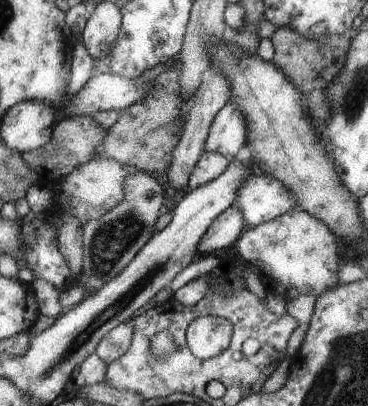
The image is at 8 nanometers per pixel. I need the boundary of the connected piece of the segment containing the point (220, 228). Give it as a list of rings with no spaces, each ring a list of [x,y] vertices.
[[[233,206],[225,210],[215,220],[202,240],[199,257],[218,254],[218,250],[234,247],[247,228],[249,226],[247,226],[244,213],[240,209]]]

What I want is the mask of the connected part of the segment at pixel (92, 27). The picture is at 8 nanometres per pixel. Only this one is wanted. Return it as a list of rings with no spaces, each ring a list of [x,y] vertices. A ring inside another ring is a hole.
[[[114,3],[97,4],[82,33],[83,44],[94,61],[104,60],[117,47],[122,32],[122,10]]]

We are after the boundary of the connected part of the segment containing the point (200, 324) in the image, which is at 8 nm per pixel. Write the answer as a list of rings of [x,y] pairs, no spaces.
[[[212,315],[191,322],[187,332],[190,352],[199,359],[223,355],[232,344],[234,327],[231,321]]]

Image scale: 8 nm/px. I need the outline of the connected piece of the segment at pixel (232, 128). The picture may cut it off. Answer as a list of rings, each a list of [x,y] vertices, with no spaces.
[[[227,104],[213,122],[207,150],[221,152],[222,156],[235,159],[239,152],[247,147],[249,128],[251,126],[245,112],[235,104]]]

